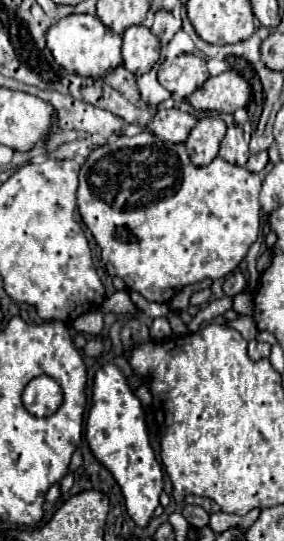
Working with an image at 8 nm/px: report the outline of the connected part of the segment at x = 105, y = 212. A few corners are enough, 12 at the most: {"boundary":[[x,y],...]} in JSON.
{"boundary":[[110,137],[78,211],[112,277],[170,303],[258,237],[262,179]]}

